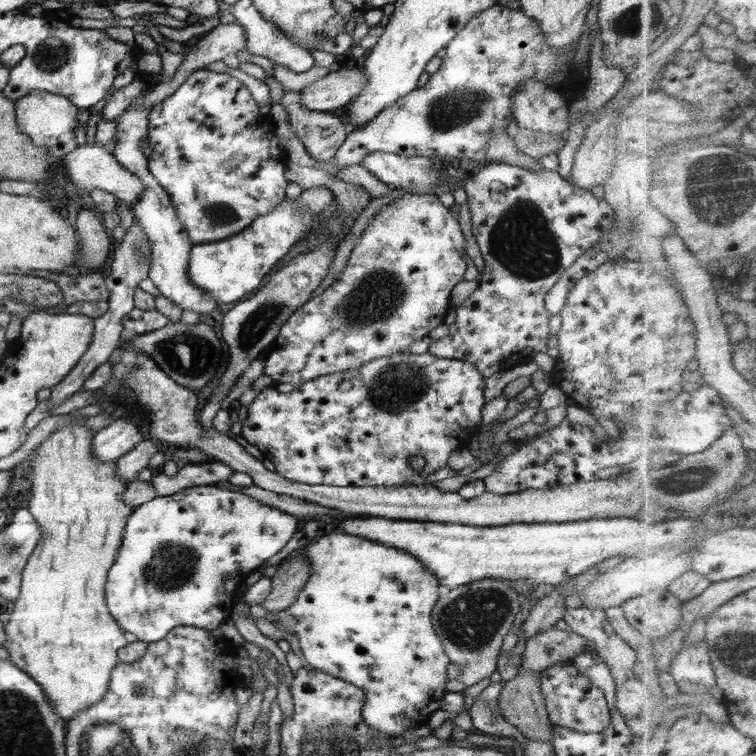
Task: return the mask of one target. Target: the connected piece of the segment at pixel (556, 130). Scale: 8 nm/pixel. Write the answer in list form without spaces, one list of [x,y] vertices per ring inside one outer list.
[[[526,79],[514,91],[513,118],[518,128],[530,128],[550,134],[568,133],[569,105],[560,91],[550,89],[544,81]]]

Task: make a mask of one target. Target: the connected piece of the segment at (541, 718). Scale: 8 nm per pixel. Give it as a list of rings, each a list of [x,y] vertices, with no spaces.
[[[522,666],[518,669],[518,674],[512,680],[508,680],[501,688],[498,697],[499,710],[504,714],[504,718],[522,732],[526,738],[540,740],[540,742],[550,743],[552,740],[552,722],[546,712],[544,696],[540,690],[541,672],[526,672]]]

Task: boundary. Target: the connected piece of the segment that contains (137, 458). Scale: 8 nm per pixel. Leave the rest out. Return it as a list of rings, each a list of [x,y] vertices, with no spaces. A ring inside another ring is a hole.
[[[144,438],[131,452],[124,454],[124,457],[115,463],[118,478],[128,483],[136,480],[137,474],[147,468],[150,457],[161,452],[162,445],[162,440]]]

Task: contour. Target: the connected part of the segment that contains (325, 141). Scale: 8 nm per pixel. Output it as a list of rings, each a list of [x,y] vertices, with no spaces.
[[[284,90],[281,104],[288,113],[293,130],[298,132],[300,142],[306,146],[314,160],[331,160],[352,131],[351,125],[342,112],[306,110],[302,104],[298,104],[298,99],[299,93]]]

